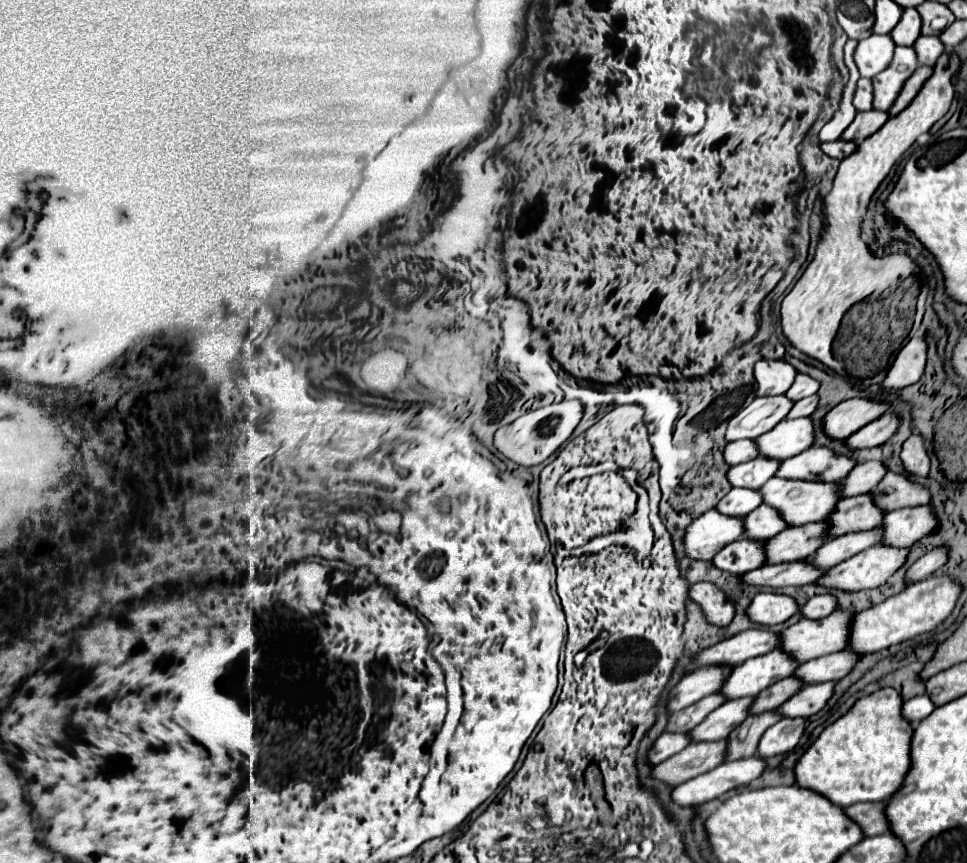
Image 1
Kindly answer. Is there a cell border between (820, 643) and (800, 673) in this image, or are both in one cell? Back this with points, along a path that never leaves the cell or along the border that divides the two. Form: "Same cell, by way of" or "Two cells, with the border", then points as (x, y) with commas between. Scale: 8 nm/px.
Two cells, with the border (799, 663), (808, 662), (808, 660), (820, 658), (820, 656), (825, 656), (826, 654), (833, 654), (834, 652), (840, 652), (840, 650), (847, 649)

